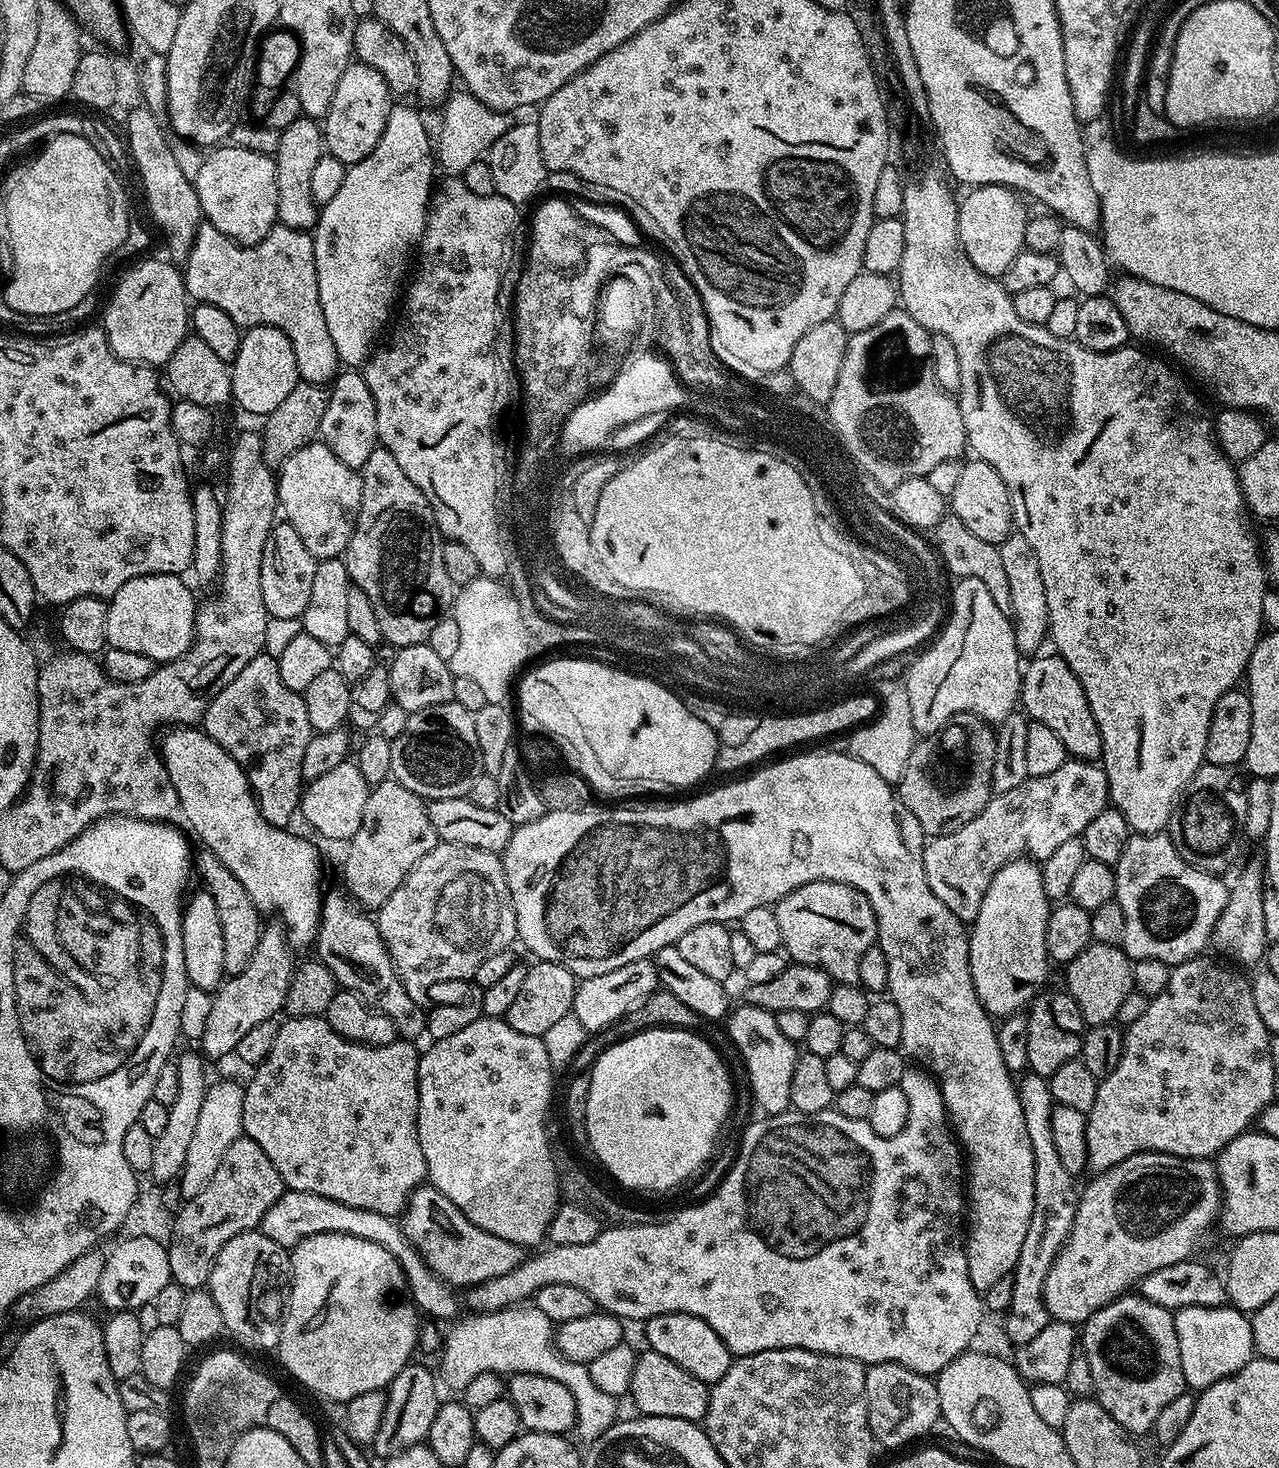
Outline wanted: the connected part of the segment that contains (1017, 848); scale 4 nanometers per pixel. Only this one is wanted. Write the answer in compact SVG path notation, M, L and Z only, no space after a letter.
M1066 759L1062 766L1058 766L1058 770L1050 774L1029 776L1014 790L993 795L988 805L977 816L970 818L966 826L950 834L931 837L925 843L922 854L922 866L926 866L926 882L930 882L930 890L938 894L942 906L946 906L950 914L959 920L971 922L976 919L994 874L998 874L1002 866L1024 857L1036 862L1050 858L1050 854L1054 854L1062 842L1070 842L1070 838L1075 836L1083 837L1086 826L1090 826L1091 820L1098 818L1098 814L1102 814L1102 810L1109 807L1109 804L1108 779L1103 767L1090 760Z

